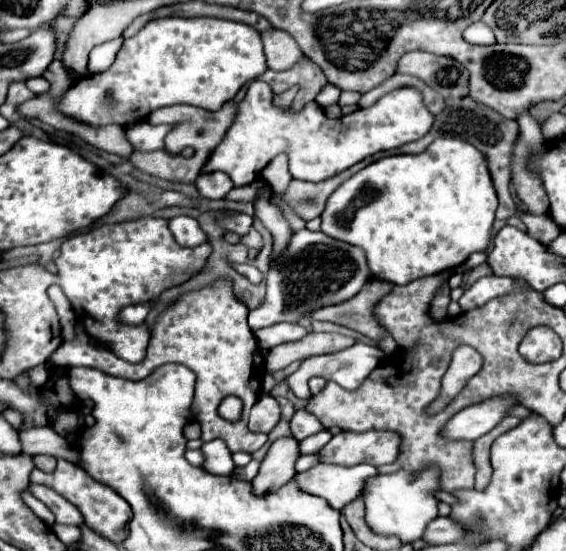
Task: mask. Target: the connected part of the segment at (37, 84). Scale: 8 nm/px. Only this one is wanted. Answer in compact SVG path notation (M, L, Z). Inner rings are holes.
M33 77L33 79L27 81L27 87L29 87L35 95L41 95L41 93L47 93L51 85L49 85L43 77Z

